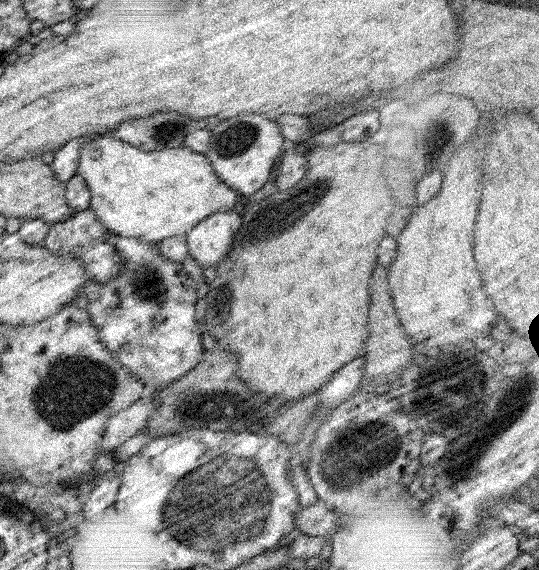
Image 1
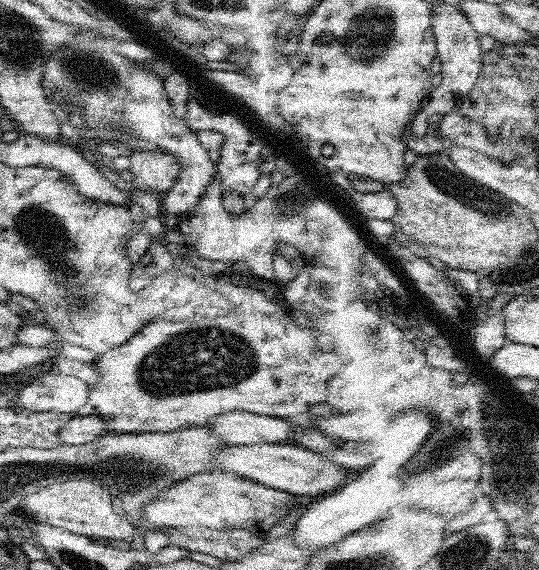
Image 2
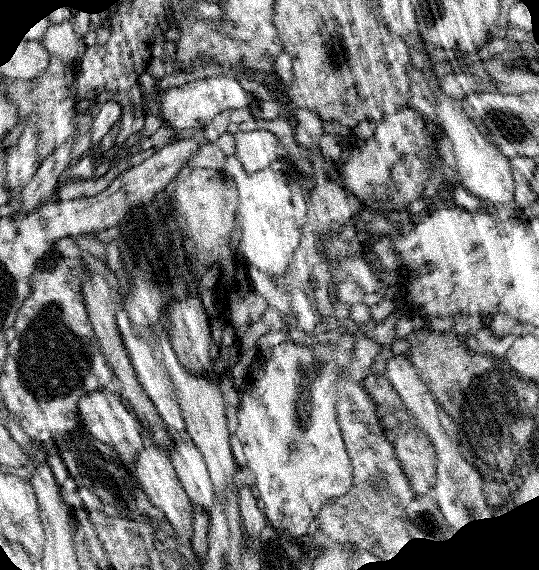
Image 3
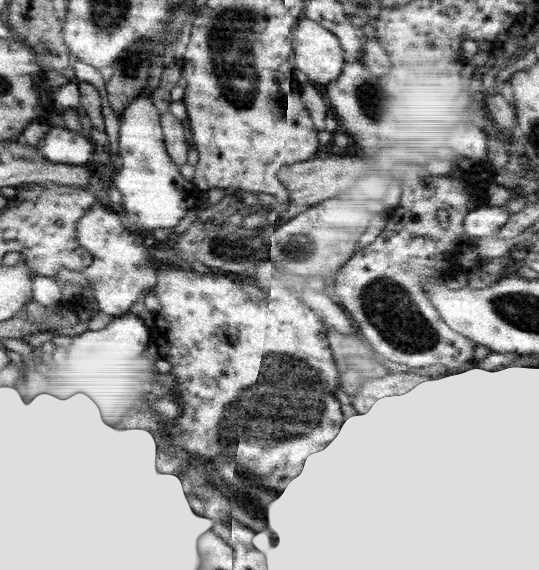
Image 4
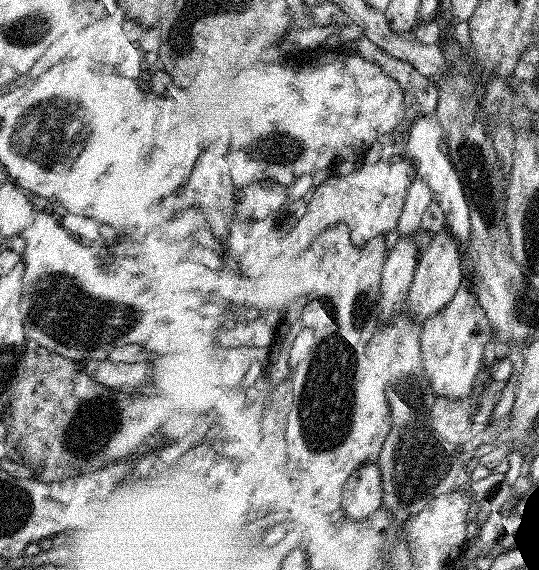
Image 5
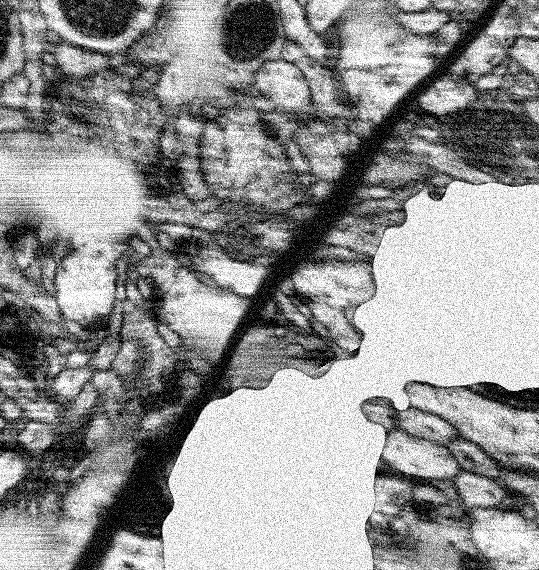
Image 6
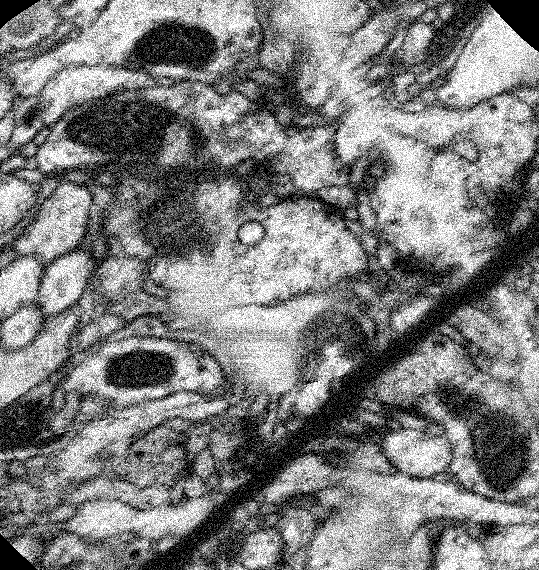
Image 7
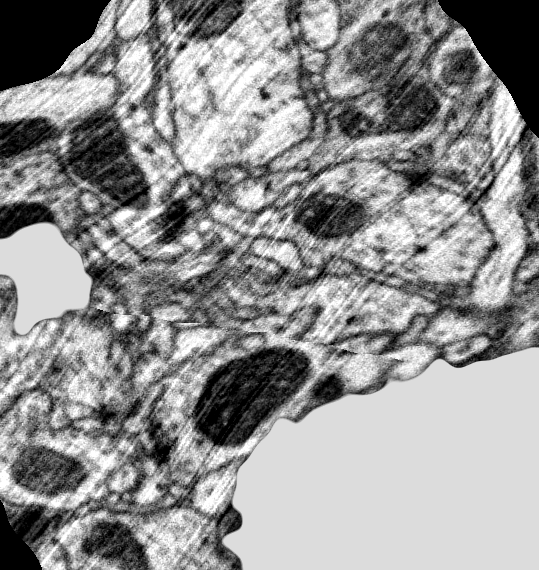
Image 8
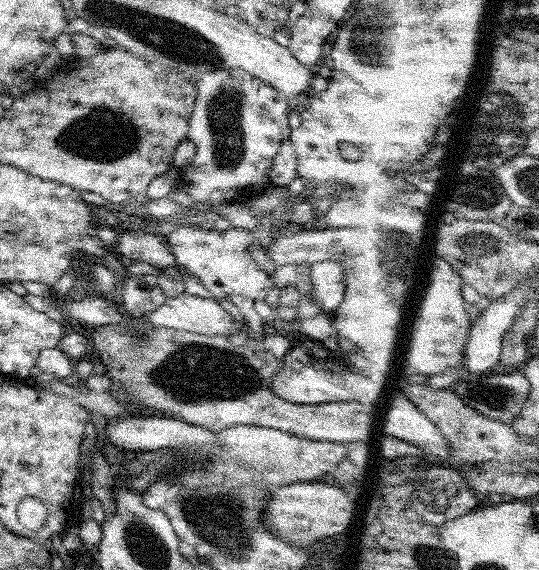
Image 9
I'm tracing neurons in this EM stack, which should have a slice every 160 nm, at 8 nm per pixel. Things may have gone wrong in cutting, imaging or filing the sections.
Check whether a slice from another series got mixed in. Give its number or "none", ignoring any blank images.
1

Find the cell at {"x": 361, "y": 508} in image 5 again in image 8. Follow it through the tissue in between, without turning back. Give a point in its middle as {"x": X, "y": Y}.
{"x": 213, "y": 497}

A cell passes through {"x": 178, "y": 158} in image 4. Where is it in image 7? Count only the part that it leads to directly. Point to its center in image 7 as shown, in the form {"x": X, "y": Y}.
{"x": 470, "y": 317}

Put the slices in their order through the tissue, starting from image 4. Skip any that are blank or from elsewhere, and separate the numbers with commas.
4, 7, 6, 3, 9, 8, 5, 2

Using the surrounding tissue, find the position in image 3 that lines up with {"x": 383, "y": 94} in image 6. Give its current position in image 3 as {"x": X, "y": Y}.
{"x": 527, "y": 271}

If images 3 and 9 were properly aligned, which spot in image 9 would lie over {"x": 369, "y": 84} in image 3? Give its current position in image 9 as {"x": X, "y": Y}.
{"x": 151, "y": 117}

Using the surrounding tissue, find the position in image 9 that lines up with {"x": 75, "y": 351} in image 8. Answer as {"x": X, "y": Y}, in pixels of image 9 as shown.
{"x": 53, "y": 237}

